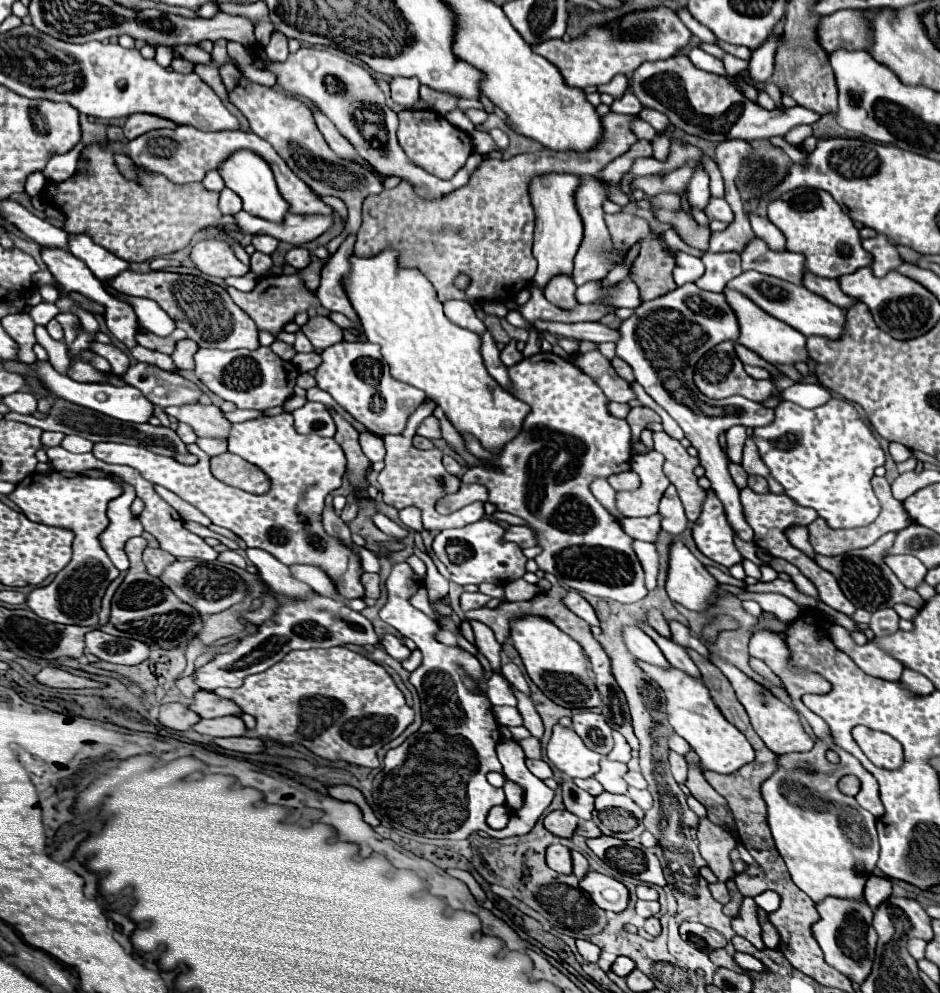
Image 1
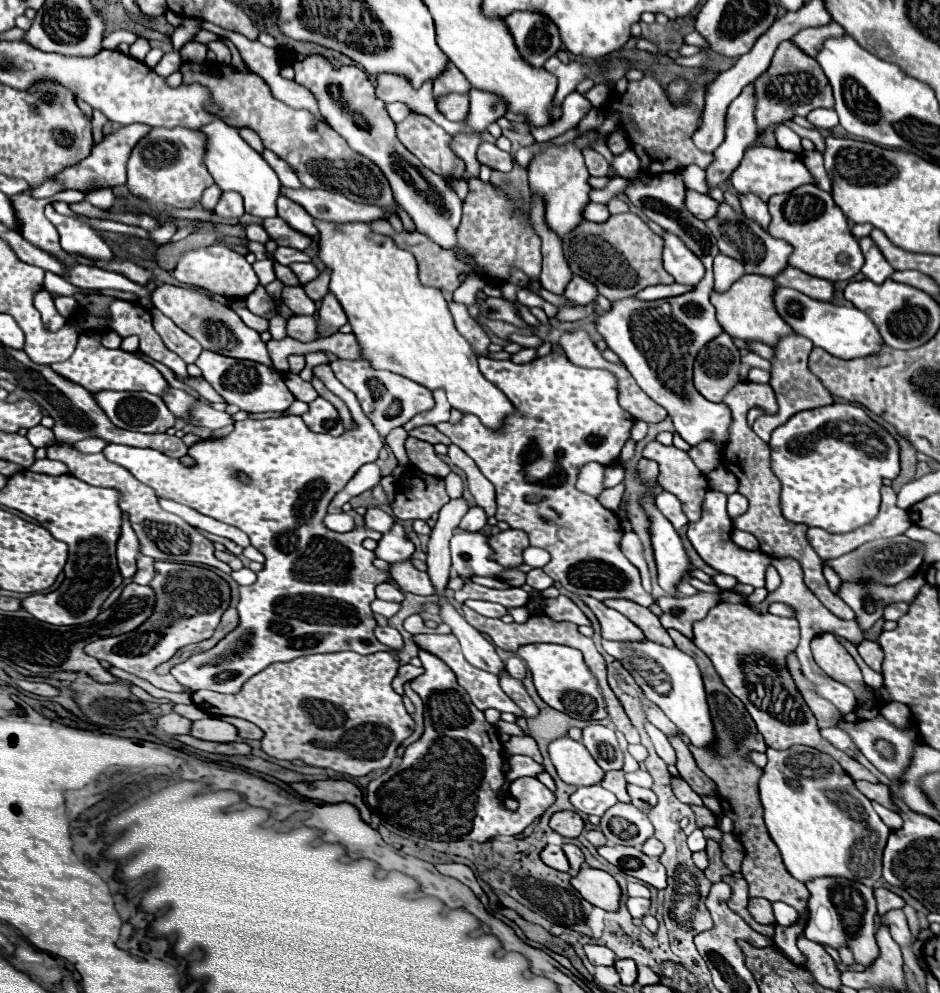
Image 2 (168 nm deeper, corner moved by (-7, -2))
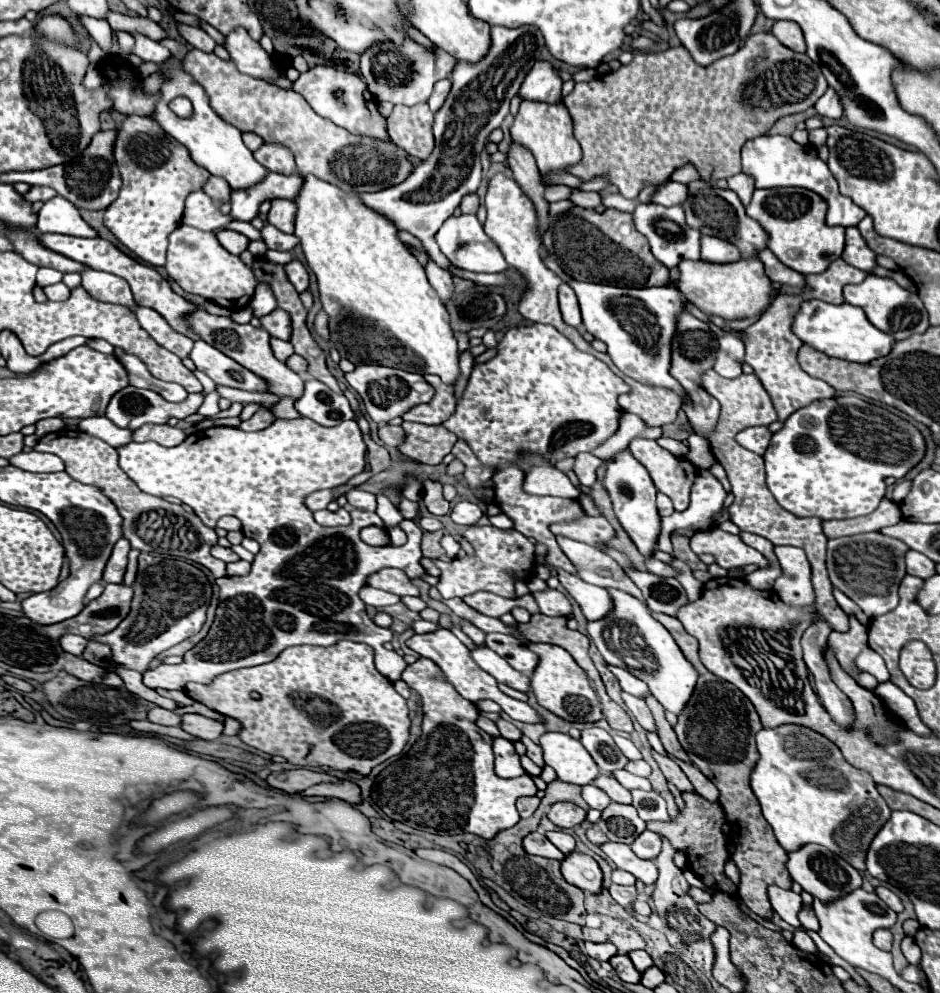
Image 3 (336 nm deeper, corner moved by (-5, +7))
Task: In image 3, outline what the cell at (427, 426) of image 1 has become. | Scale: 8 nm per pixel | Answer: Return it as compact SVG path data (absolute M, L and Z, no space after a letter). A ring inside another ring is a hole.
M404 421L402 429L408 439L398 445L398 451L426 465L440 465L458 439L452 431L446 431L446 427L442 425L422 425Z

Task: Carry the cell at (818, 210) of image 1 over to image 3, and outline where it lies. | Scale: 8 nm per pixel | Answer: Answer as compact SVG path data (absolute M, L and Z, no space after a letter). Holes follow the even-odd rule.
M798 187L756 189L750 205L746 207L746 215L756 219L770 235L768 249L786 267L792 267L802 275L826 271L826 267L844 251L844 227L826 225L826 203L814 191Z

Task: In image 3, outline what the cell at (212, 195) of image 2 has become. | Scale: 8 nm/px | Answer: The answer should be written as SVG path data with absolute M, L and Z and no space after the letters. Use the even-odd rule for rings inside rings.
M194 191L186 199L186 209L182 217L184 225L190 225L200 231L218 231L230 221L231 215L222 215L220 207L204 191Z

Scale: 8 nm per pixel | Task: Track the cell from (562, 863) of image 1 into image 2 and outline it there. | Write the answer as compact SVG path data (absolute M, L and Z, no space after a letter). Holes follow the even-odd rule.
M548 844L544 850L542 850L542 860L552 866L554 870L562 870L562 872L570 872L570 864L568 864L568 858L564 854L564 850L560 846L552 846Z

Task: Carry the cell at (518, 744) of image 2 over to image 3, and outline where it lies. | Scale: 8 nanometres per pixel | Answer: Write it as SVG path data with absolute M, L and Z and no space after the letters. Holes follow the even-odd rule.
M522 737L522 743L526 745L526 755L528 755L538 767L544 767L544 759L542 759L542 749L540 749L540 745L536 745L536 743L530 741L528 737Z

